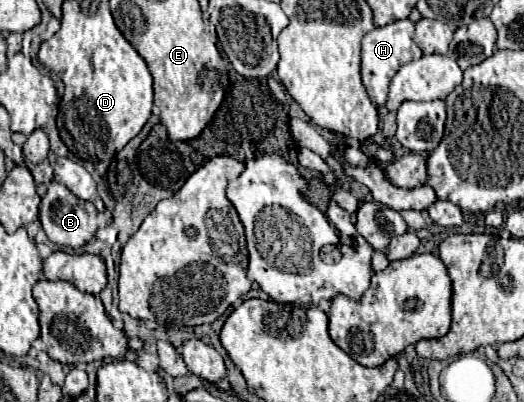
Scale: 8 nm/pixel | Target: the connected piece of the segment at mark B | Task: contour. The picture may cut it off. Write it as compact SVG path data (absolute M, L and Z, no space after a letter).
M53 181L53 183L47 187L45 197L41 199L39 221L41 221L47 237L49 237L53 243L65 245L65 247L71 247L71 249L83 247L83 245L95 235L95 231L97 231L99 227L107 225L105 215L99 213L93 203L77 199L65 185L61 185L61 183L57 183L57 181Z

